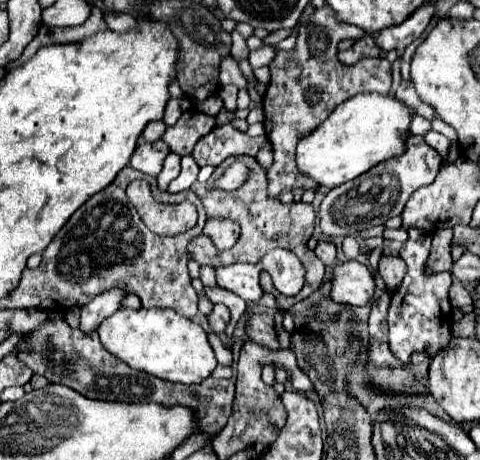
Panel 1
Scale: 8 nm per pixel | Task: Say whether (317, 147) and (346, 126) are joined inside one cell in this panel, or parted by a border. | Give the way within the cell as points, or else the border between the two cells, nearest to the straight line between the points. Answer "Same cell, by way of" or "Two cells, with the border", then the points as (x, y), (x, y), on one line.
Same cell, by way of (328, 136)

